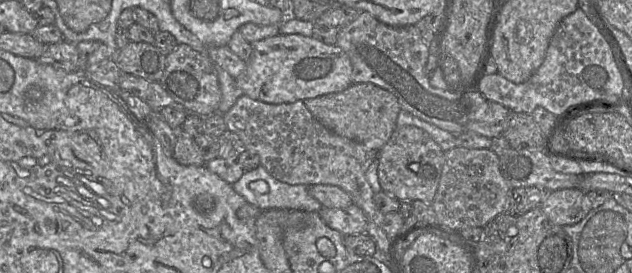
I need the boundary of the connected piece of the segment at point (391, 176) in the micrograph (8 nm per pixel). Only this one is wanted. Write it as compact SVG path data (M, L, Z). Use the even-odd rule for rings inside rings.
M396 127L388 142L378 151L378 179L383 191L399 201L421 200L432 204L444 165L445 152L423 129Z

